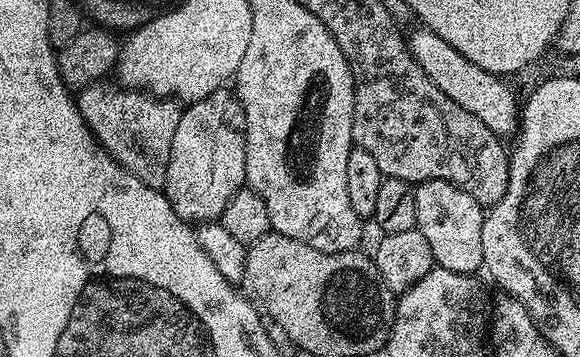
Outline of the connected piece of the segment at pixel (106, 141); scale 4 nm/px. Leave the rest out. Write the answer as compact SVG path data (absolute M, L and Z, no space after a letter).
M101 81L84 88L76 99L76 107L94 133L97 143L108 150L114 161L137 175L148 187L163 188L166 165L170 165L170 144L174 141L174 129L178 129L181 104L172 97L157 97L143 89L123 85L111 87L110 84Z

